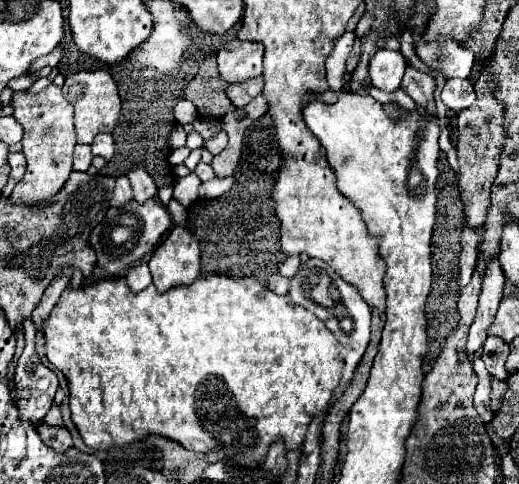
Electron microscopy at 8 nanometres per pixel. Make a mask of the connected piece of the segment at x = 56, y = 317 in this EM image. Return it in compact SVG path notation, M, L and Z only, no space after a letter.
M225 275L199 277L191 285L173 287L167 293L157 293L153 285L149 285L141 293L131 293L123 277L107 279L85 289L67 289L61 295L59 303L53 307L45 325L45 355L69 381L71 419L77 425L83 441L91 449L109 449L111 445L125 445L153 433L169 437L181 443L185 449L201 453L225 451L227 459L239 467L263 467L265 453L277 439L285 443L285 449L301 449L311 421L325 421L327 407L335 389L341 383L343 369L341 351L337 351L335 341L337 339L333 339L333 333L325 327L325 323L321 323L321 319L317 319L317 315L313 315L301 305L295 305L287 295L275 295L255 279L231 279Z

